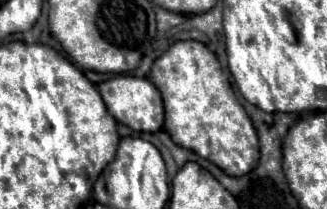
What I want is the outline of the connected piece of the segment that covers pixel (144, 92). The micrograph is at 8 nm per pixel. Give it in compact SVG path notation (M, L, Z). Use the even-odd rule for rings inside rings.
M117 75L111 77L103 83L97 85L107 111L123 125L131 127L133 131L145 131L145 133L155 133L164 124L164 107L161 95L157 87L149 79L139 79L133 75Z

